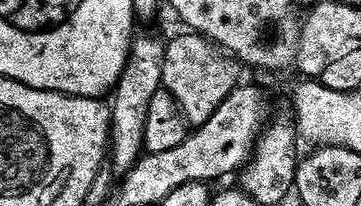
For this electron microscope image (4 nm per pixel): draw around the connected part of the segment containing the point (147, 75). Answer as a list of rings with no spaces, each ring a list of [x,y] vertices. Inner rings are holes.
[[[135,34],[130,41],[130,52],[124,69],[116,81],[110,105],[110,138],[108,140],[108,163],[125,173],[143,154],[144,117],[148,117],[148,105],[152,96],[162,87],[162,62],[164,43],[154,35]]]

